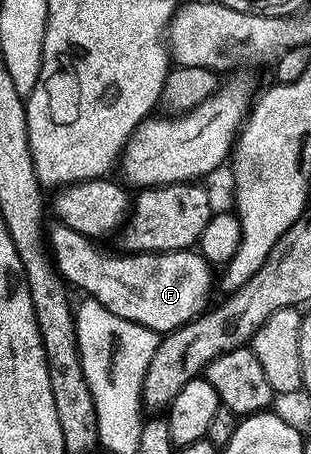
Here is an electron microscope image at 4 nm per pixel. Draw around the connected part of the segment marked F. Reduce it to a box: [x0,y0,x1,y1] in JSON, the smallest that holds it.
[44,223,216,333]

